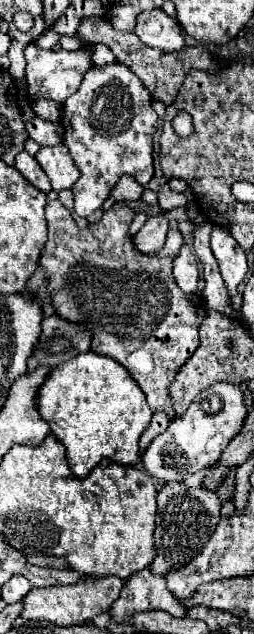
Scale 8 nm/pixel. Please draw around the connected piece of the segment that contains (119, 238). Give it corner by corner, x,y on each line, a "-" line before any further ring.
53,200
45,206
45,216
49,226
49,240
43,248
39,264
47,272
49,292
53,306
57,308
57,314
69,322
85,324
93,332
91,350
109,356
117,360
121,366
125,366
133,380
139,384
139,388
145,392
149,408
153,412
161,408
169,414
169,418
173,418
175,412
171,408
167,384
187,362
187,358
197,350
199,326
207,316
203,298
197,294
185,294
173,280
171,266
183,246
181,232
177,228
171,228
167,232
165,246
155,256
143,256
141,252
135,252
131,238
127,236
127,228
135,216
135,212
129,206
115,204
111,210
103,212
99,222
89,224
85,230
77,228
71,212
59,200

